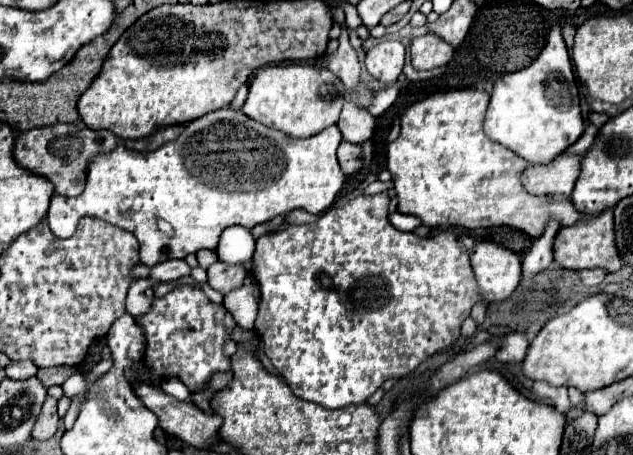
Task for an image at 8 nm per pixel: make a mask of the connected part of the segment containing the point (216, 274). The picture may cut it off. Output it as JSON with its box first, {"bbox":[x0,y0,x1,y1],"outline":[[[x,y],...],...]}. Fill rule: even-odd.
{"bbox":[207,262,247,294],"outline":[[[215,262],[213,266],[209,266],[207,272],[209,272],[209,286],[221,294],[239,288],[247,276],[241,264],[225,264],[225,262]]]}

